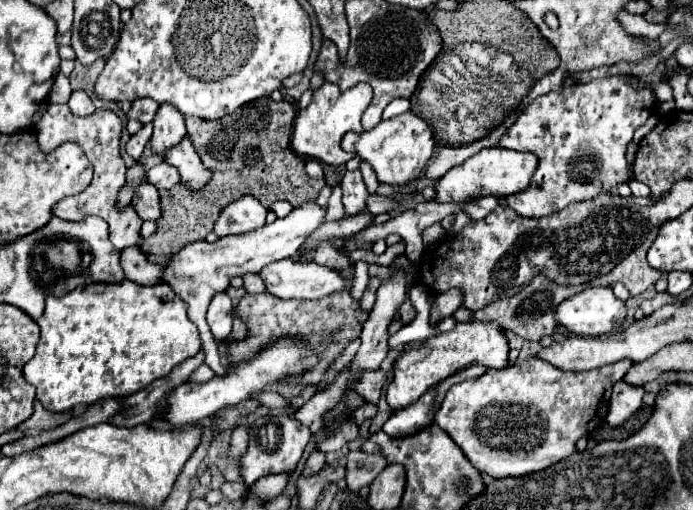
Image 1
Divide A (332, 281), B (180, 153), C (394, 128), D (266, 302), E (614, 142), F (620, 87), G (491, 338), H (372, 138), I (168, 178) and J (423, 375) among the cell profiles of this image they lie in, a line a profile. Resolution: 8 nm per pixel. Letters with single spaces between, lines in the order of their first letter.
A
B
C H
D
E F
G J
I

